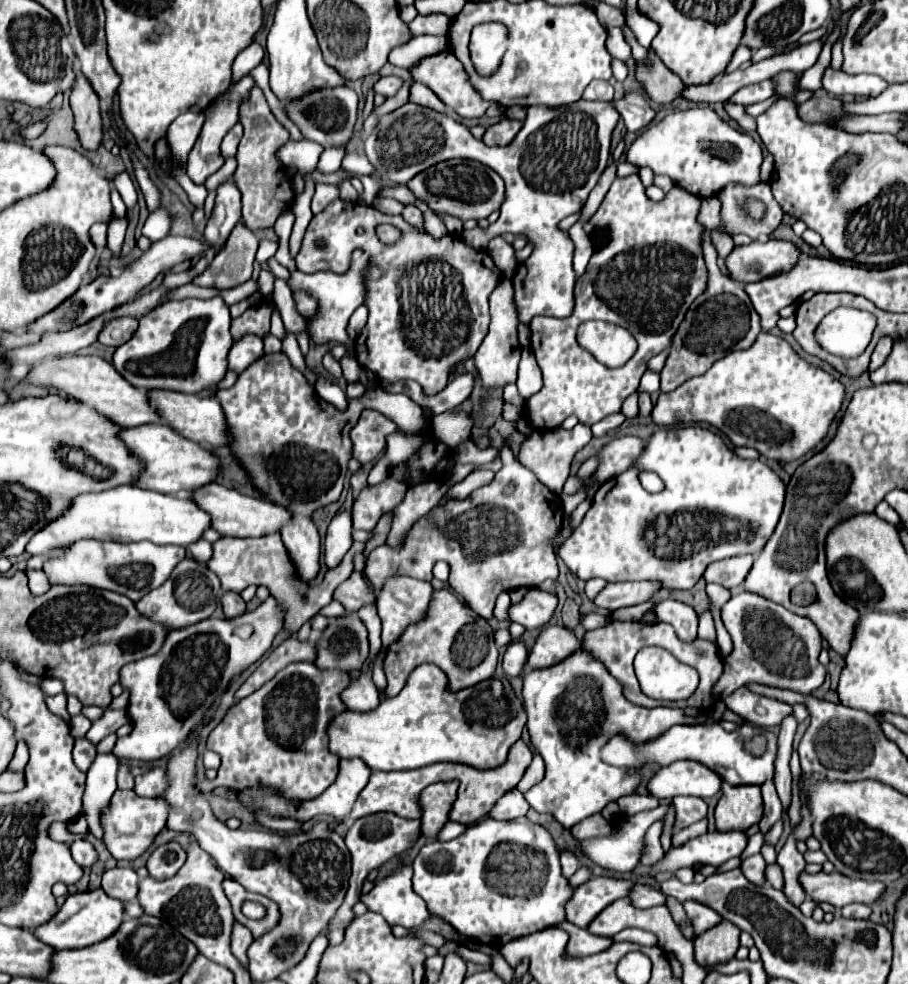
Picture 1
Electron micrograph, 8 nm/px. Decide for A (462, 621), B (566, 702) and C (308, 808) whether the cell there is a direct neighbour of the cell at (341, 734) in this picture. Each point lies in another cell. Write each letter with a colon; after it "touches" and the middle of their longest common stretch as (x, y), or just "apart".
A: touches (444, 674)
B: touches (526, 713)
C: touches (360, 760)

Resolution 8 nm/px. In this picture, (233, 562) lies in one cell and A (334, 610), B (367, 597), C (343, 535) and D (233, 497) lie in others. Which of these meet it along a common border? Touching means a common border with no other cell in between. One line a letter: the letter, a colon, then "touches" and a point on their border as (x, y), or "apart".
A: touches (324, 606)
B: touches (346, 579)
C: touches (343, 557)
D: touches (251, 537)

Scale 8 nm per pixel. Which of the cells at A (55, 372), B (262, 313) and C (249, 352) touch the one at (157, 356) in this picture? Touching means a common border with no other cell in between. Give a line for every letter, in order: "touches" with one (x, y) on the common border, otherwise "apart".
A: touches (125, 378)
B: touches (230, 330)
C: touches (227, 355)

